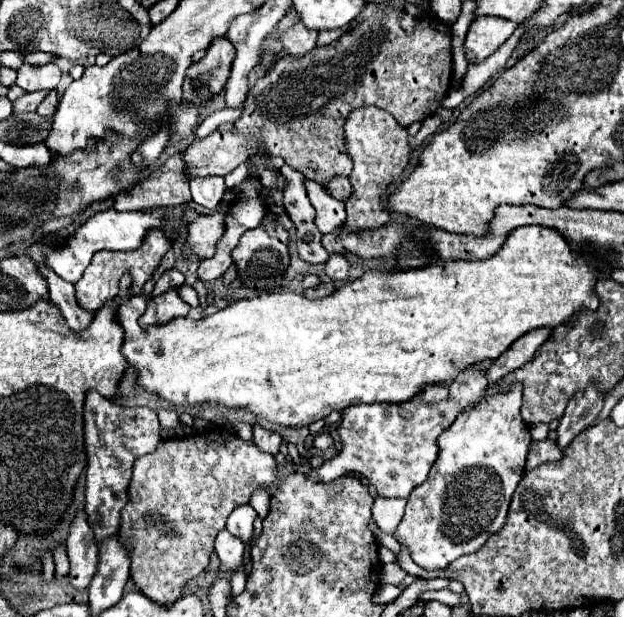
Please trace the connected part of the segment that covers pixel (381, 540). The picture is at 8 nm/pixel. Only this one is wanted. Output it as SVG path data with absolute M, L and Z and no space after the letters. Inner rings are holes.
M377 529L375 537L377 537L377 543L379 543L379 545L383 545L383 547L391 549L393 553L397 553L397 551L399 551L399 541L397 541L393 535L389 535L389 533L385 533L385 531Z

